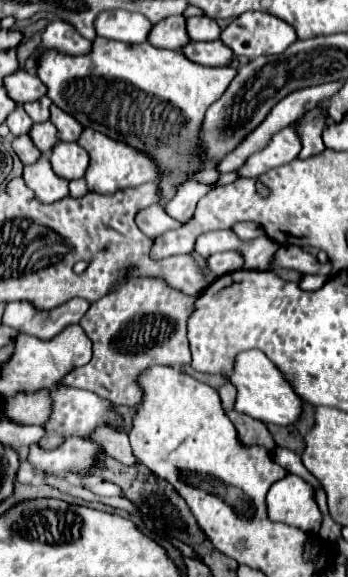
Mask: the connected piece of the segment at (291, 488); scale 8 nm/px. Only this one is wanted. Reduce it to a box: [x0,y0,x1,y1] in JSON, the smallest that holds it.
[266,475,322,531]

